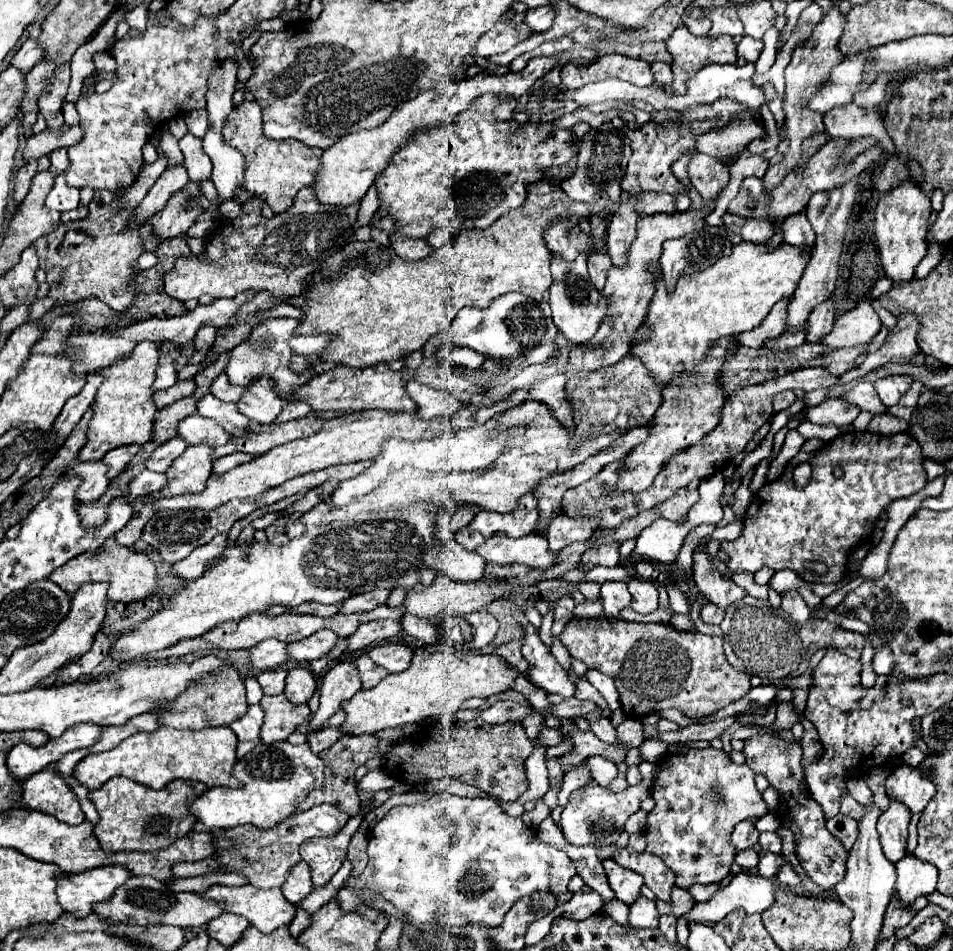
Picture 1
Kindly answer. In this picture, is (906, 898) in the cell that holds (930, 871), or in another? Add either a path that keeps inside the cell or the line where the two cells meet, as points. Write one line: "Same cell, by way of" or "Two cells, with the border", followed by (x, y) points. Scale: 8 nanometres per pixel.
Same cell, by way of (916, 885)

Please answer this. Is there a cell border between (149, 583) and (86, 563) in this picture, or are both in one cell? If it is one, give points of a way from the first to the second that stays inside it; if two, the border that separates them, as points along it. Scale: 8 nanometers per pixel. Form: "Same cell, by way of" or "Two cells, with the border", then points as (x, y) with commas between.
Same cell, by way of (114, 567)

